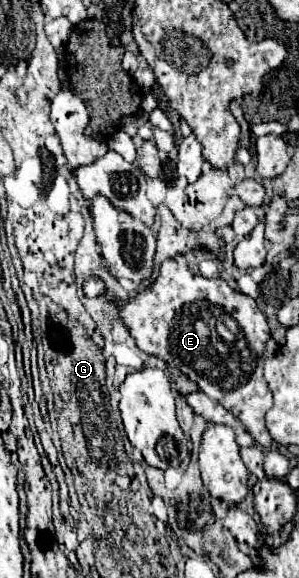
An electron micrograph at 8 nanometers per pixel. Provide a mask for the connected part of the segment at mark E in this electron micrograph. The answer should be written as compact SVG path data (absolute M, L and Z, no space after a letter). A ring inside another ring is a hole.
M179 255L175 259L165 259L159 267L157 279L137 291L137 295L129 297L127 303L119 305L119 319L127 325L141 351L155 355L169 365L175 365L181 373L195 381L203 393L231 411L257 443L263 447L271 445L271 435L265 427L265 413L269 405L273 405L273 397L263 377L263 353L269 339L269 325L255 299L231 289L219 277L207 279L203 275L191 273L185 259Z

